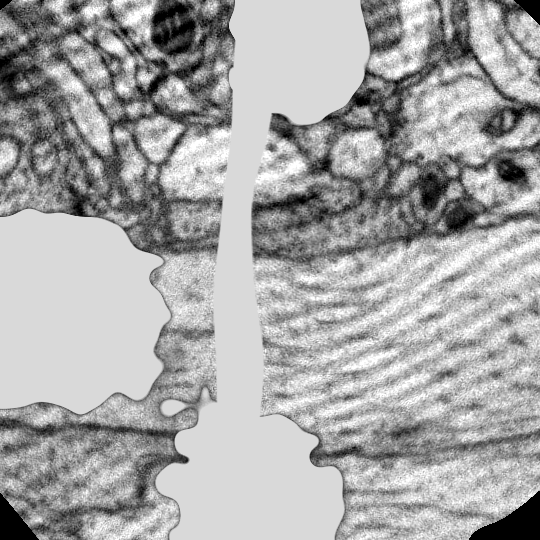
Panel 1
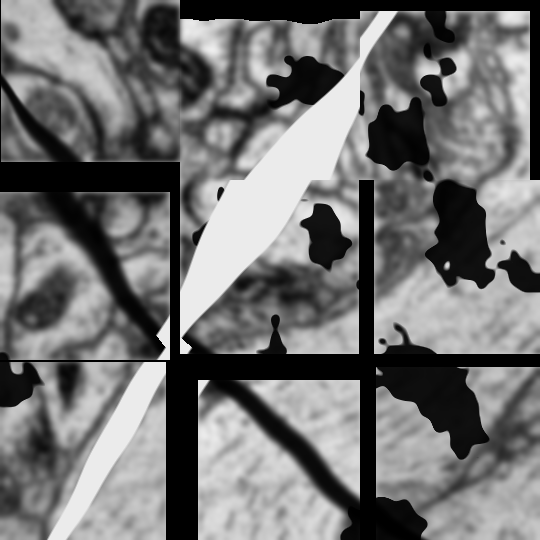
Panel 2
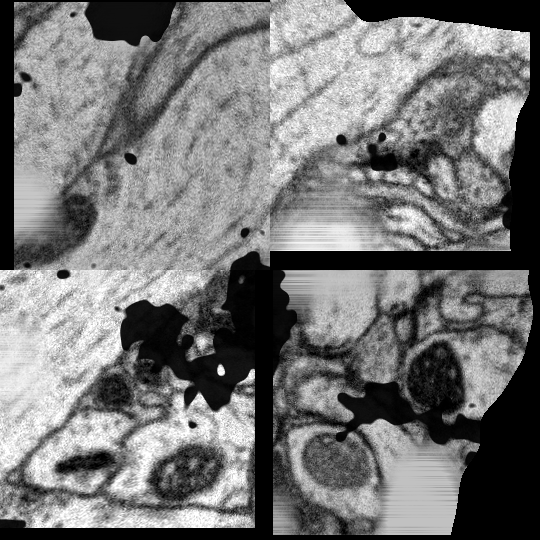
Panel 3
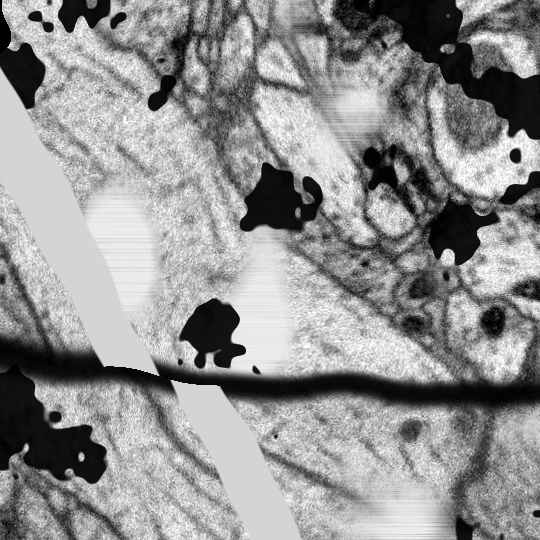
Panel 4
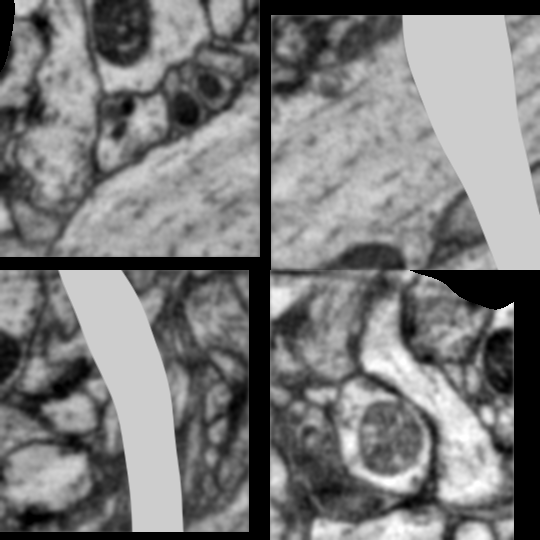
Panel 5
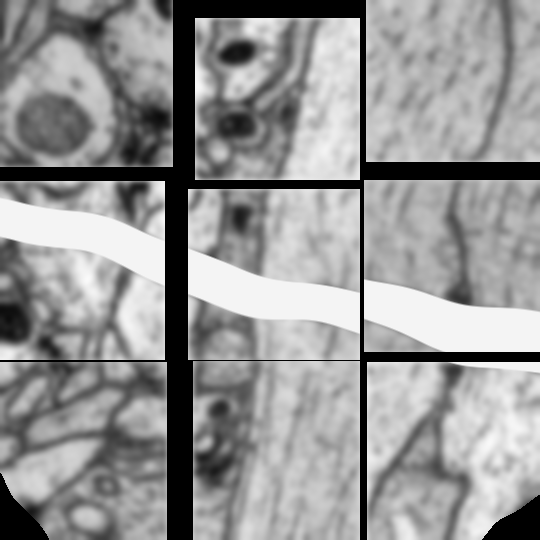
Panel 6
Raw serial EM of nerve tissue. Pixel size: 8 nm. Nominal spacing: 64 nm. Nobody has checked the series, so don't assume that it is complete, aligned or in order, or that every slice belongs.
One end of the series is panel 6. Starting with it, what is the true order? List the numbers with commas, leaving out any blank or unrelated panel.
6, 4, 1, 2, 3, 5

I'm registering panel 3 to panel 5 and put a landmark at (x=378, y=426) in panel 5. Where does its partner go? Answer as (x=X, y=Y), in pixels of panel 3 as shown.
(x=342, y=469)

